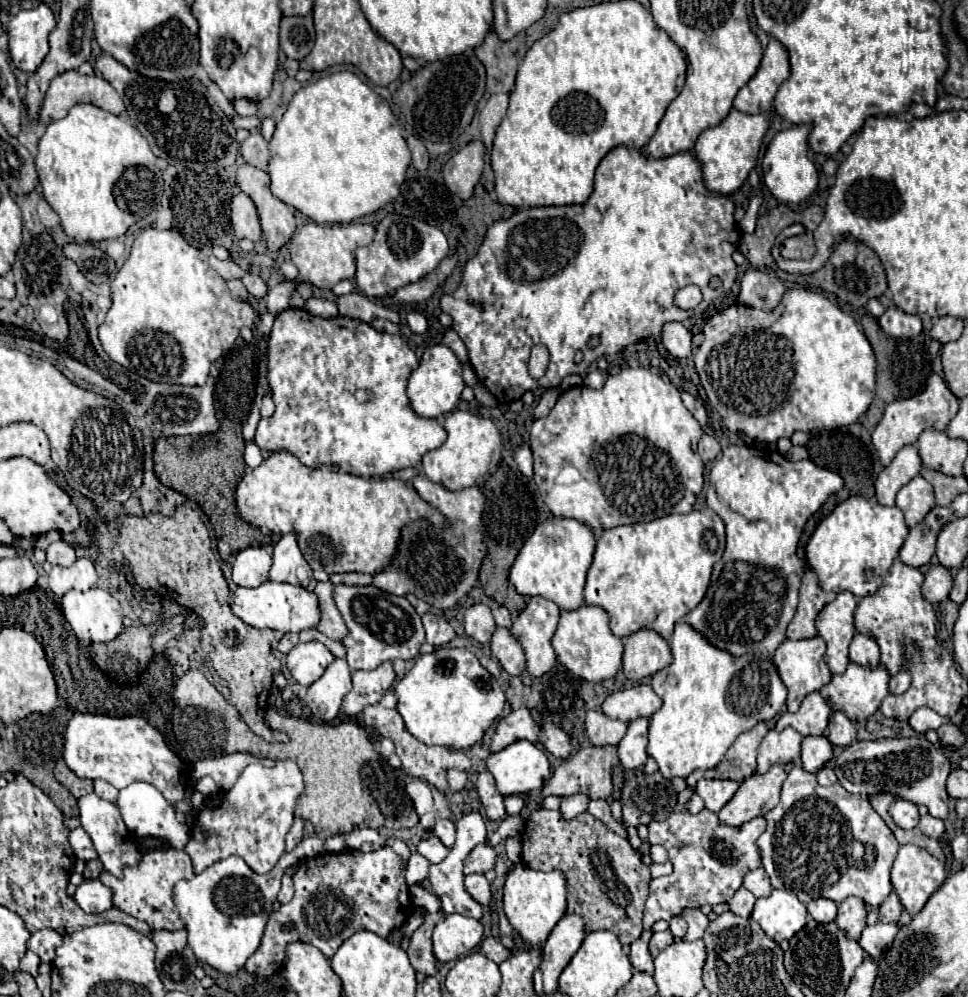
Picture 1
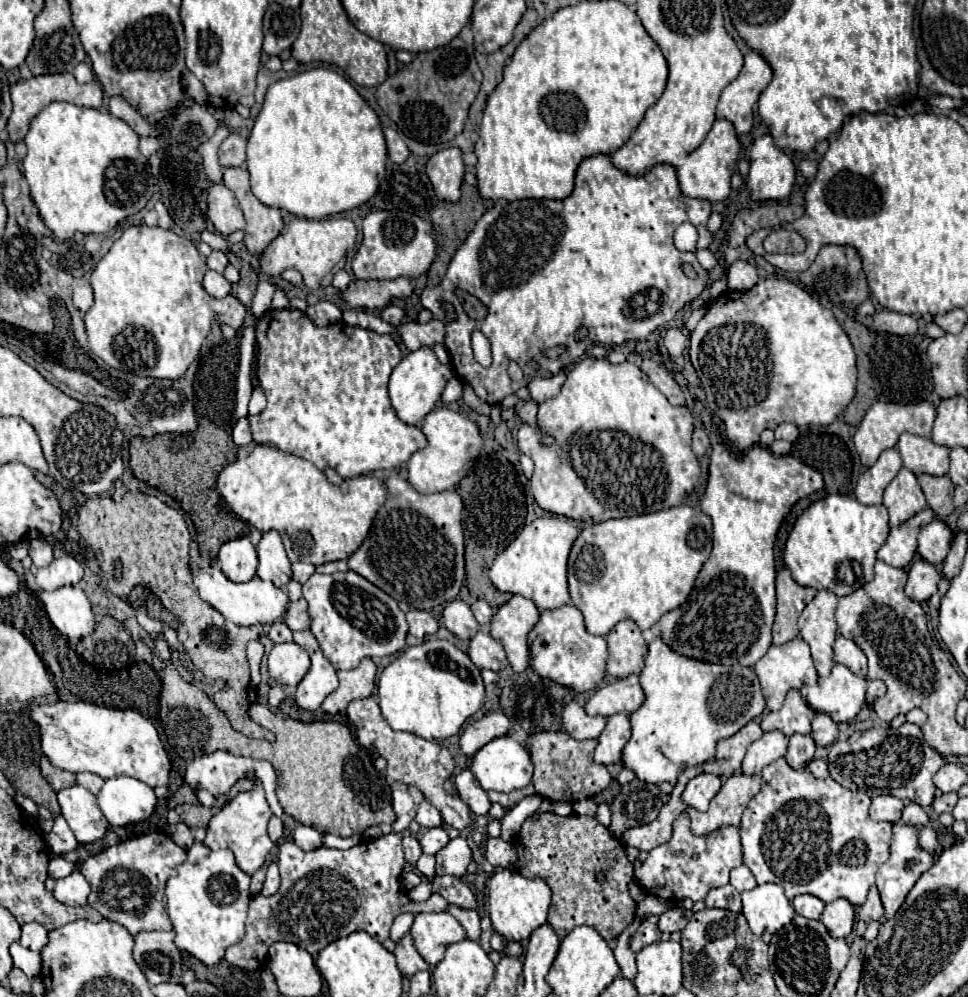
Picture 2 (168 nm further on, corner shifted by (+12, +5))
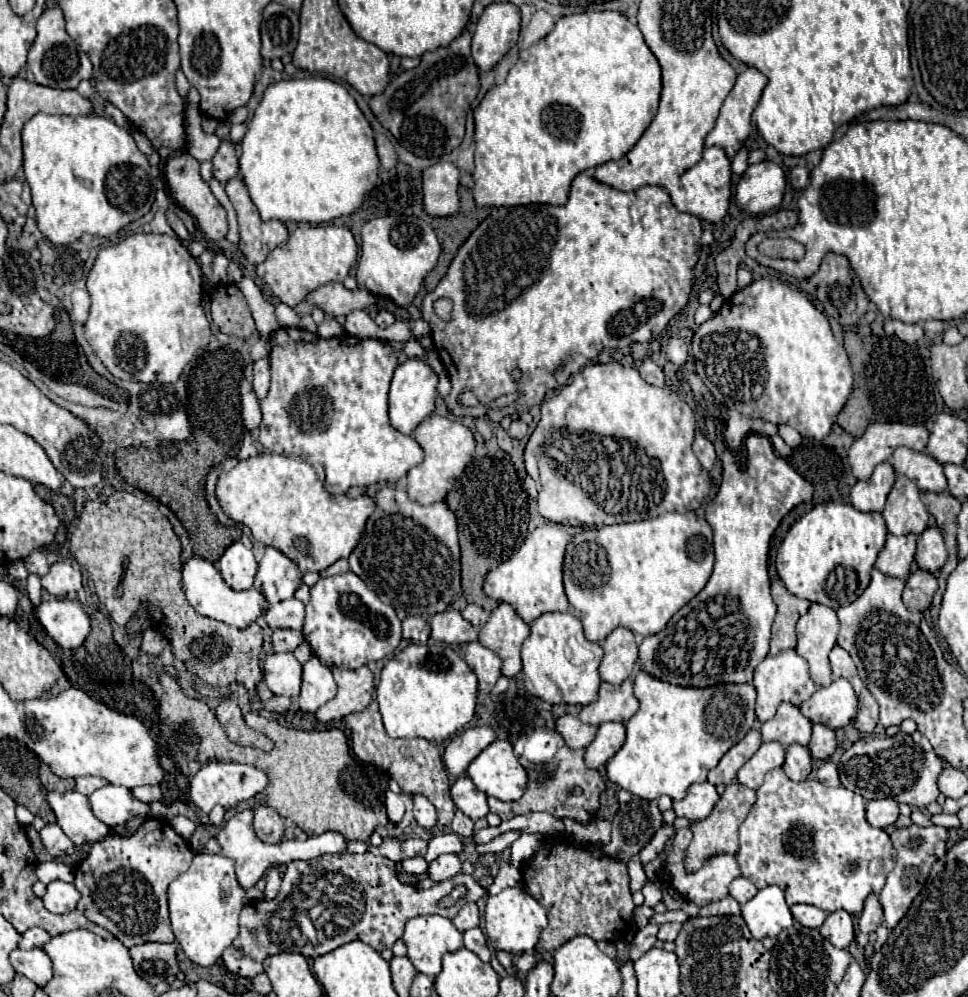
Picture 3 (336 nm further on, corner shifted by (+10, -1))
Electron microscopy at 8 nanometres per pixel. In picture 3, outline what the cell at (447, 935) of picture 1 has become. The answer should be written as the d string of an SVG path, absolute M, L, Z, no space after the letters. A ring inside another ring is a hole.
M417 916L405 922L403 938L407 958L417 972L437 976L441 972L441 958L447 952L457 952L463 946L461 932L445 916Z

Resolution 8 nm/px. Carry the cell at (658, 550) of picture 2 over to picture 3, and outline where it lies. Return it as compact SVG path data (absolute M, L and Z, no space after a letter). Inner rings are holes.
M665 512L657 518L649 518L649 520L640 520L631 522L631 524L614 524L609 526L603 526L600 529L585 529L581 534L575 534L571 538L571 542L567 544L567 550L565 550L565 560L563 560L563 586L565 586L565 594L567 594L567 600L569 604L573 606L573 614L581 620L583 628L585 628L585 638L591 640L591 642L603 642L607 638L607 634L611 634L615 628L623 626L623 628L629 628L633 634L637 636L653 636L657 632L661 632L667 622L671 620L671 616L681 608L685 606L693 596L697 596L703 586L707 584L709 576L713 572L713 532L711 532L711 526L707 524L705 518L699 518L695 512Z

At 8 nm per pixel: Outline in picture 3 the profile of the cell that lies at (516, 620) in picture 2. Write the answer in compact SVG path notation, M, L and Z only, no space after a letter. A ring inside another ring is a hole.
M501 602L489 616L489 622L479 630L479 644L493 650L503 660L503 676L515 678L521 674L521 644L529 636L529 624L525 624L511 604Z

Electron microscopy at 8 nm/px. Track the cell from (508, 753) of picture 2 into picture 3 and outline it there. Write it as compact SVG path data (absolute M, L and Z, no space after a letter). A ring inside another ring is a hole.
M503 740L491 742L467 768L467 776L487 796L511 802L523 796L527 774L513 754L513 746Z

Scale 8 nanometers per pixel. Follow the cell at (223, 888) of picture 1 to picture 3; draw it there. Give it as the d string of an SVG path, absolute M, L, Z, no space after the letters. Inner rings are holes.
M197 854L187 872L179 874L169 884L169 912L171 912L171 930L181 944L185 956L199 966L213 966L227 946L239 936L239 912L245 908L247 898L245 890L235 878L235 862L223 854Z

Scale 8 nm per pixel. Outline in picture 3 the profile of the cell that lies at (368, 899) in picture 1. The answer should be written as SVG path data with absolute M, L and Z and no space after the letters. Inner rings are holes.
M365 852L365 854L325 854L321 858L307 860L307 862L297 860L297 862L287 864L283 884L281 884L277 898L257 900L257 902L247 904L241 910L241 916L239 916L241 934L223 952L223 964L233 974L239 974L243 978L253 978L259 972L263 972L263 960L267 956L281 954L281 952L295 952L295 954L303 954L305 958L317 958L317 956L327 954L327 952L331 952L347 942L353 942L353 940L361 940L361 942L369 944L371 948L375 948L377 952L381 952L385 948L391 948L395 944L395 940L401 938L403 926L409 918L425 916L425 914L439 914L445 918L453 918L465 902L477 902L483 894L485 894L485 890L475 882L475 878L469 874L463 874L463 872L455 874L455 878L449 878L445 882L437 882L431 888L407 886L407 884L399 882L395 862L391 862L389 858L383 858L383 856L375 856L371 852ZM457 884L465 884L469 888L469 894L451 908L439 908L439 900L443 896L447 896L451 892L451 888Z

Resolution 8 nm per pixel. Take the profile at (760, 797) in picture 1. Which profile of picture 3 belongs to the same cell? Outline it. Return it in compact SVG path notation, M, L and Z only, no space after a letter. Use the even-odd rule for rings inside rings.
M739 782L729 784L725 788L723 796L719 798L719 802L715 804L713 812L705 820L699 820L699 822L691 824L693 840L691 840L689 848L685 850L685 870L697 872L711 856L717 856L717 854L737 854L737 850L739 850L739 840L737 840L739 826L747 818L755 800L757 800L755 790L751 790L751 788L747 788Z

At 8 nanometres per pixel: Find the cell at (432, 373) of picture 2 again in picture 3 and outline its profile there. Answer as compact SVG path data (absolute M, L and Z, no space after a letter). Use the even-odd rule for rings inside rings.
M409 358L395 368L389 390L389 420L401 434L411 434L433 410L437 398L437 374L419 358Z

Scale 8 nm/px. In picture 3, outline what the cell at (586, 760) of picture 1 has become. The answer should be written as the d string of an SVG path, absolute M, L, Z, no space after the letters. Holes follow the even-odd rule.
M537 728L531 734L521 736L513 744L515 754L519 754L519 762L527 772L527 788L525 794L515 802L501 802L495 798L487 798L489 810L499 814L501 820L511 820L513 816L527 812L547 812L555 818L571 818L579 824L589 824L595 818L599 808L599 796L605 790L605 782L601 780L597 770L589 770L583 762L583 750L571 750L563 742L557 730ZM573 788L581 788L581 794L571 794Z

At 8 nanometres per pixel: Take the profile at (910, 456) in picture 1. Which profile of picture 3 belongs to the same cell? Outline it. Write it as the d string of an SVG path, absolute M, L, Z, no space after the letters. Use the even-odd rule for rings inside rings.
M883 462L875 468L873 476L865 482L857 482L851 488L849 500L861 512L883 512L885 498L895 482L895 470L889 462Z

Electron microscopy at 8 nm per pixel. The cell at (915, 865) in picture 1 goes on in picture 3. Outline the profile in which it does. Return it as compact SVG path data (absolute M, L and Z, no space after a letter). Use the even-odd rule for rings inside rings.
M911 824L907 828L895 828L889 836L891 836L893 848L897 850L897 866L887 874L887 882L885 882L885 886L883 886L881 894L879 894L879 902L881 902L883 910L885 910L885 924L887 924L889 930L893 930L897 926L897 922L907 914L913 898L919 894L919 890L927 882L929 872L931 872L931 866L937 860L935 858L935 844L937 844L937 840L947 838L947 828ZM911 836L921 836L923 838L923 844L915 852L913 850L911 852L905 850L905 840L911 838Z

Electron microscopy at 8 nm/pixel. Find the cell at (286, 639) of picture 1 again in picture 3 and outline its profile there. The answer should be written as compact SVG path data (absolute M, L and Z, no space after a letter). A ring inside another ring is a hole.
M275 630L271 638L275 652L293 652L297 646L305 642L301 630Z

